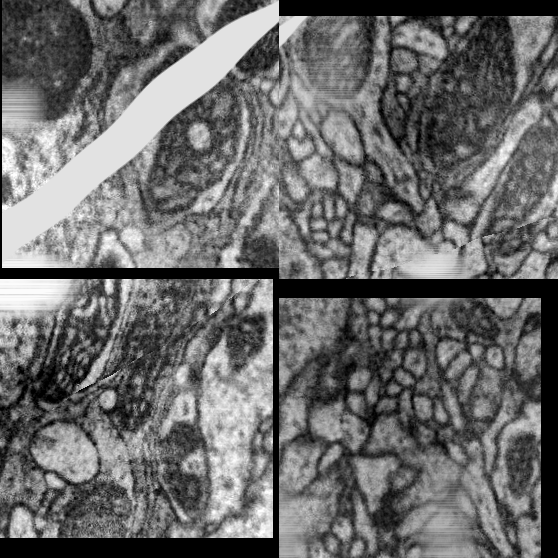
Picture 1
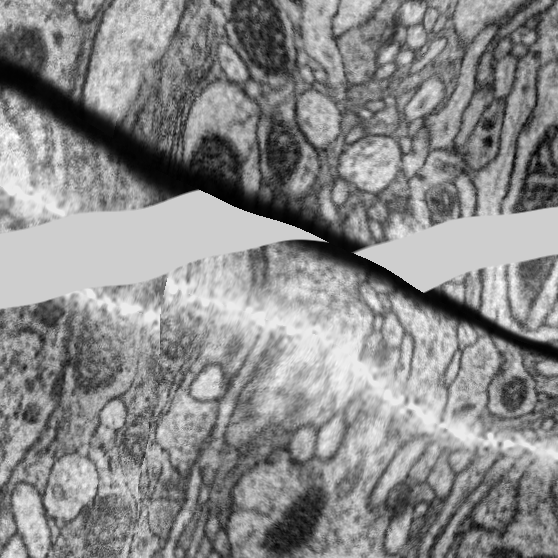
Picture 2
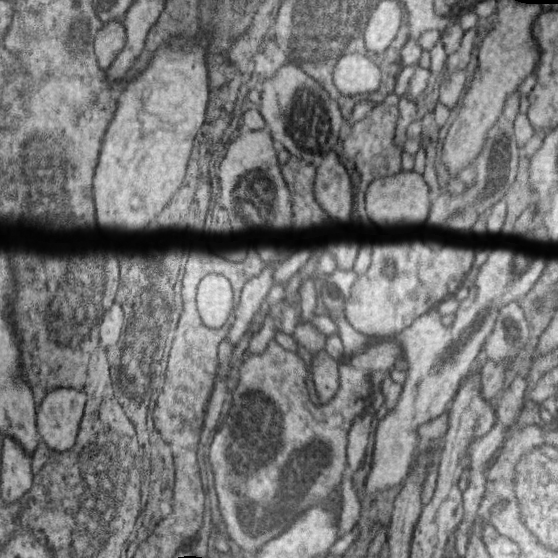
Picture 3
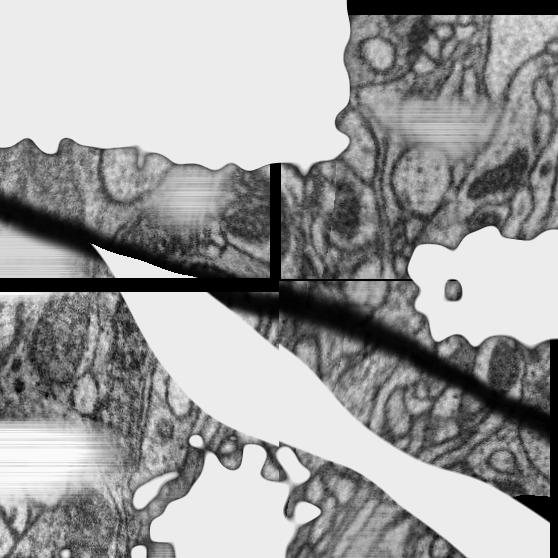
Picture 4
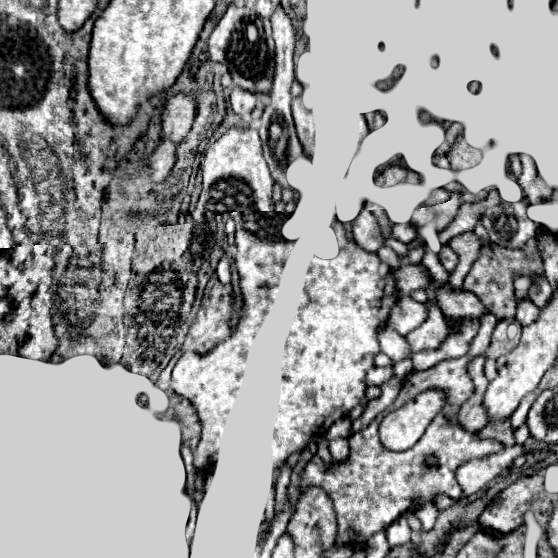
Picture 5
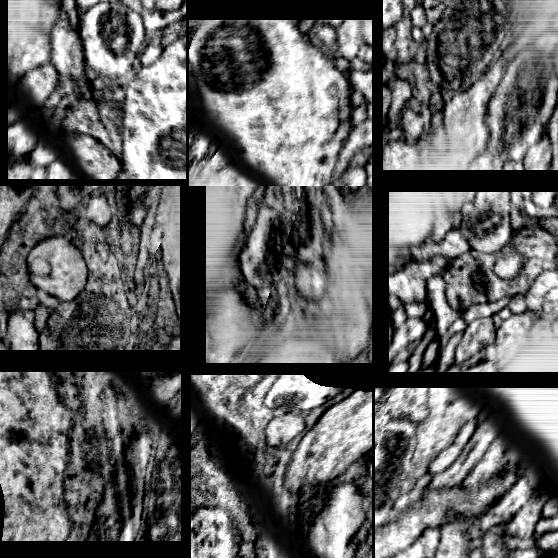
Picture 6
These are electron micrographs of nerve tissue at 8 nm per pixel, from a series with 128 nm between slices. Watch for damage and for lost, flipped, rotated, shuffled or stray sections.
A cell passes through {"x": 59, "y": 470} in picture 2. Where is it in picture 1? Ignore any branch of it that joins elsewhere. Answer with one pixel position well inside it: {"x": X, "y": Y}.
{"x": 62, "y": 447}

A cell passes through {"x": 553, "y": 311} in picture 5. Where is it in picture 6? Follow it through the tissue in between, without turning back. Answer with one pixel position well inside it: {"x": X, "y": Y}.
{"x": 512, "y": 338}

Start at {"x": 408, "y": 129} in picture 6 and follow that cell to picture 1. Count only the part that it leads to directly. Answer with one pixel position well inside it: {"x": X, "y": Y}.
{"x": 392, "y": 213}

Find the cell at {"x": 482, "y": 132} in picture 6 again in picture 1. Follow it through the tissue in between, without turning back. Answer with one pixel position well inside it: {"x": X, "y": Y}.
{"x": 474, "y": 266}

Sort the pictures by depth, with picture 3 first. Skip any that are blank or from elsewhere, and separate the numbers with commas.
3, 4, 2, 5, 6, 1

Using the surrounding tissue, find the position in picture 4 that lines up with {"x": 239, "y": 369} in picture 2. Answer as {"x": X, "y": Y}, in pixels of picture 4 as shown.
{"x": 189, "y": 421}

